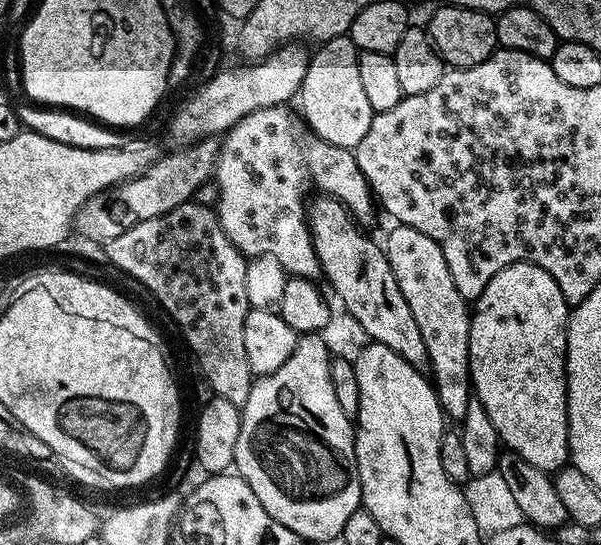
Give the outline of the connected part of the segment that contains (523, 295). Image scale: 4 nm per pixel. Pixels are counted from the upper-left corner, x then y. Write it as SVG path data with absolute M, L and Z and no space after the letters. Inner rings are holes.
M515 262L502 272L498 272L486 284L482 296L475 299L474 309L470 317L470 352L468 353L468 373L470 375L470 386L474 391L474 397L480 401L482 408L486 408L486 416L490 416L490 424L498 432L501 443L511 453L517 454L526 464L534 464L534 468L545 472L555 472L569 465L570 455L568 453L568 371L566 369L566 359L568 357L568 316L570 313L570 303L562 296L562 288L542 268L538 268L529 262Z

